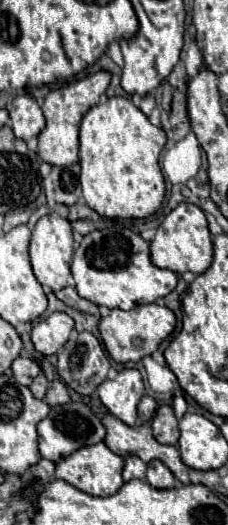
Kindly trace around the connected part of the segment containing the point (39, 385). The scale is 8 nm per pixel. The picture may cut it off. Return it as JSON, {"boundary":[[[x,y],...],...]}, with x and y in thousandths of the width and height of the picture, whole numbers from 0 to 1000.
{"boundary":[[[171,712],[127,739],[136,739],[136,747],[154,750],[154,758],[189,762],[189,758],[197,758],[197,747],[206,747],[206,735],[215,735],[215,724],[197,720],[197,712]]]}

